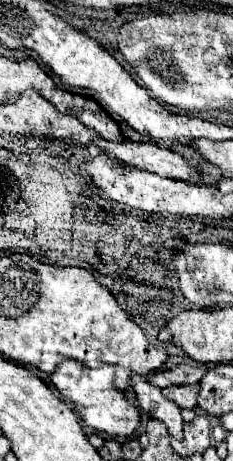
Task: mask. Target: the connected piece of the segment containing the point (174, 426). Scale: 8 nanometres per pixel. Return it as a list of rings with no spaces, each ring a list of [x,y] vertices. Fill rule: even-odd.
[[[133,378],[131,382],[135,390],[135,398],[139,406],[155,420],[163,422],[169,428],[169,434],[175,438],[183,438],[183,420],[179,414],[179,406],[175,402],[169,402],[161,396],[161,390],[157,386],[151,386],[145,378]]]

